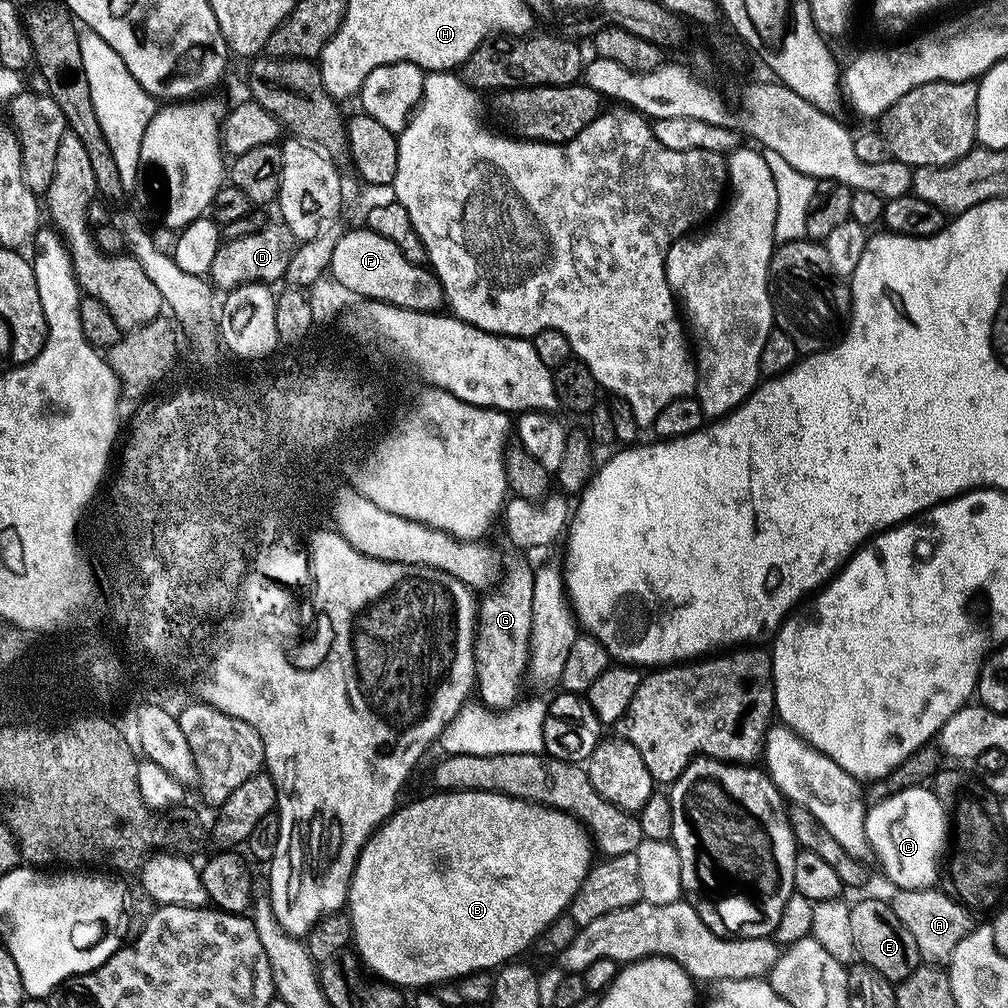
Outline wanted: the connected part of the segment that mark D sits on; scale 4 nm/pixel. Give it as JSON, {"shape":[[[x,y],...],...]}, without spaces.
{"shape":[[[269,221],[263,228],[251,232],[250,235],[223,241],[214,254],[214,261],[209,265],[209,279],[217,289],[222,288],[224,292],[231,291],[242,284],[274,284],[274,281],[283,279],[297,243],[296,236],[283,221]]]}

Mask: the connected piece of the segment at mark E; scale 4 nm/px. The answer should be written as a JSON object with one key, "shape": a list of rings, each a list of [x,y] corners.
{"shape":[[[887,899],[860,900],[851,905],[849,914],[855,955],[879,974],[888,980],[899,982],[922,964],[914,934],[910,934],[906,926],[902,926],[902,921],[898,919],[898,914],[894,914]]]}

